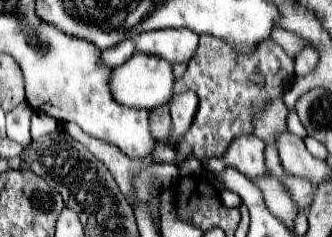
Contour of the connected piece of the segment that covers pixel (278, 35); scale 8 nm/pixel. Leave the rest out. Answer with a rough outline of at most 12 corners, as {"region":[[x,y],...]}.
{"region":[[276,27],[276,41],[290,57],[294,57],[306,41],[294,33]]}

